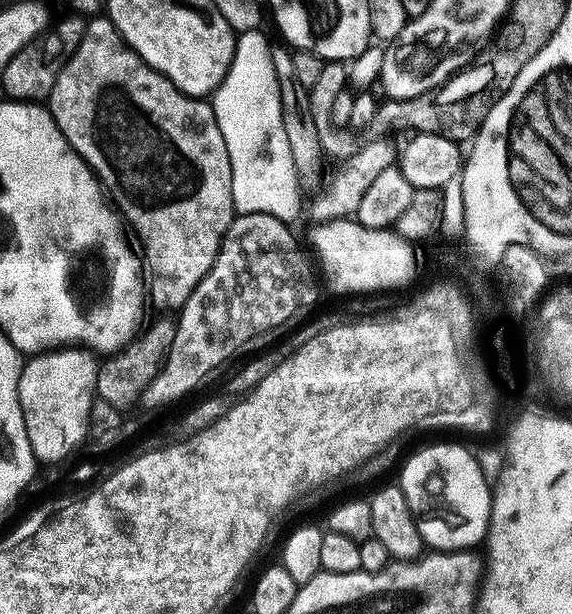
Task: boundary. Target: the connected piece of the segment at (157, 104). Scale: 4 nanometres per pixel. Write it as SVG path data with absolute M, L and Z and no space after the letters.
M91 18L87 20L87 29L81 38L81 46L77 46L77 50L71 55L69 62L61 70L61 74L53 86L49 97L49 111L57 122L61 134L65 134L65 138L73 146L73 150L77 150L79 157L98 176L99 183L109 193L114 207L118 209L124 221L129 225L137 244L137 239L139 239L138 247L141 249L141 259L145 265L146 275L149 277L145 288L149 293L150 307L152 304L159 311L156 313L159 314L178 313L179 309L185 306L185 302L189 302L189 296L197 290L200 282L209 274L219 253L219 248L223 244L223 236L237 215L233 202L233 170L229 166L229 150L225 150L225 138L221 138L221 126L217 126L214 107L206 99L182 92L170 78L162 76L155 68L150 68L133 49L124 44L123 37L119 35L111 20L106 18L93 20Z

